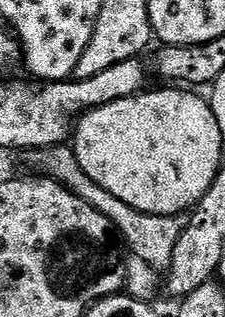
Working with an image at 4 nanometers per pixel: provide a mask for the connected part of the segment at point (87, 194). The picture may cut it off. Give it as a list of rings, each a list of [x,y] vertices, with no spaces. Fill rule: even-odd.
[[[61,145],[48,147],[45,151],[29,151],[26,158],[40,170],[37,172],[55,179],[57,183],[67,187],[73,195],[82,201],[86,201],[86,205],[98,209],[98,213],[102,213],[102,217],[106,217],[112,222],[123,246],[131,254],[142,257],[142,261],[146,261],[146,265],[150,265],[154,270],[161,273],[167,272],[171,268],[174,261],[174,248],[177,247],[189,221],[187,214],[155,215],[154,213],[142,213],[138,209],[126,205],[126,201],[114,197],[114,193],[102,189],[102,185],[98,185],[98,181],[89,177],[86,169],[82,169],[76,152],[71,146]]]

